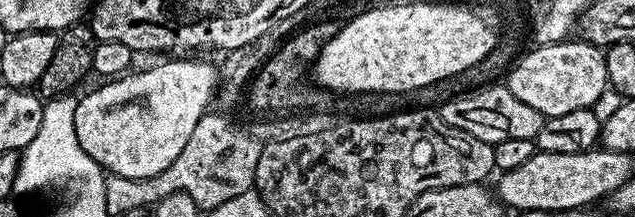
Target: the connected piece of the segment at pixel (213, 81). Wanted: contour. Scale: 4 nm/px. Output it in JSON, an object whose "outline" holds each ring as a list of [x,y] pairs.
{"outline":[[[174,57],[171,63],[158,63],[155,67],[150,67],[147,71],[135,70],[133,73],[127,73],[121,77],[115,78],[113,81],[106,81],[103,87],[98,87],[95,91],[90,91],[81,100],[80,98],[74,105],[74,124],[76,125],[76,141],[80,141],[80,149],[84,149],[84,153],[88,153],[88,157],[92,157],[92,161],[97,163],[99,168],[108,169],[107,172],[111,176],[120,178],[146,179],[156,177],[157,174],[163,173],[174,161],[179,157],[180,151],[184,149],[184,145],[188,142],[189,134],[195,129],[196,123],[200,121],[202,115],[205,115],[212,100],[216,95],[218,86],[218,72],[215,64],[201,63],[200,60],[194,59],[198,57]]]}

